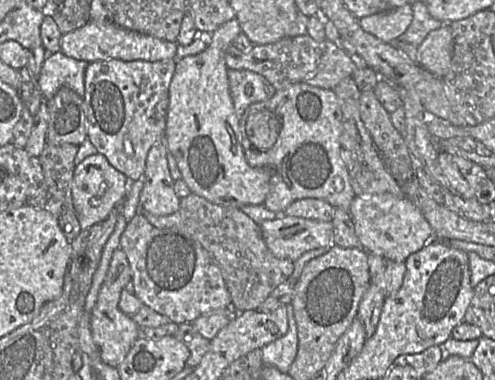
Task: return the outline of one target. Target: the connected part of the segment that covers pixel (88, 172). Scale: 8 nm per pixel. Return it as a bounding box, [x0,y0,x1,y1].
[71,153,134,229]

